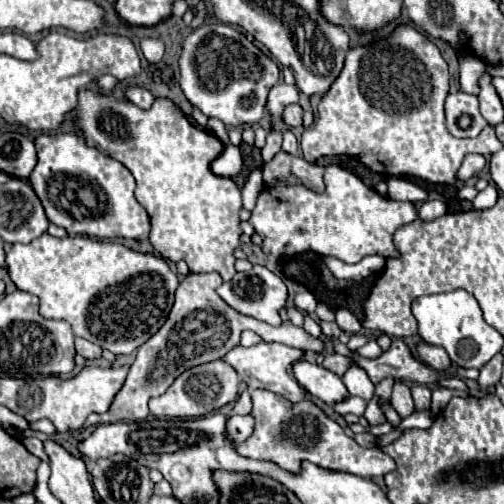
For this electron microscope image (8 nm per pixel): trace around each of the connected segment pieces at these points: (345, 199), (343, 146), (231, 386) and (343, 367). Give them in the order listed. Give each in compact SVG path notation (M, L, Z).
M341 166L327 168L327 190L315 194L303 186L287 186L283 182L264 187L251 212L249 224L263 238L263 250L273 256L293 256L301 252L317 252L335 256L345 264L355 264L369 254L397 256L391 242L393 232L417 218L411 202L397 202L379 196L365 186L353 172Z
M399 26L389 38L375 42L373 46L357 46L347 52L343 72L333 86L323 94L317 106L317 122L303 132L301 150L307 162L315 162L323 156L347 154L379 174L389 176L415 176L431 184L455 184L457 170L469 152L491 156L501 150L503 144L495 136L491 126L483 128L477 138L455 138L447 132L443 102L449 92L449 72L439 48L429 42L427 36L411 26Z
M213 360L201 366L189 368L181 376L177 376L165 394L149 400L149 410L155 416L171 416L171 418L203 416L237 400L237 386L239 386L237 372L225 360Z
M331 354L331 356L325 356L325 362L323 362L323 366L325 366L327 370L331 370L331 372L335 372L337 376L341 377L343 374L345 374L350 364L351 360L345 356L341 356L340 354Z

